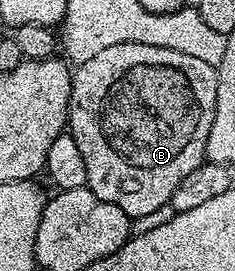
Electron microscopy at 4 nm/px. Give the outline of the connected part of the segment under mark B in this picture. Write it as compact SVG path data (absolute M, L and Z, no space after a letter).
M116 43L116 47L107 47L104 51L92 55L92 59L77 62L70 78L70 110L66 120L72 139L76 139L76 147L80 147L84 168L88 170L85 188L91 189L97 197L108 203L116 203L131 219L149 215L151 211L156 211L156 207L169 205L176 187L180 187L180 183L184 183L184 179L188 179L188 175L192 175L192 171L199 169L206 161L208 131L212 131L212 119L216 115L217 82L217 68L204 63L204 59L183 55L182 52L172 51L168 47L148 47L144 43Z

